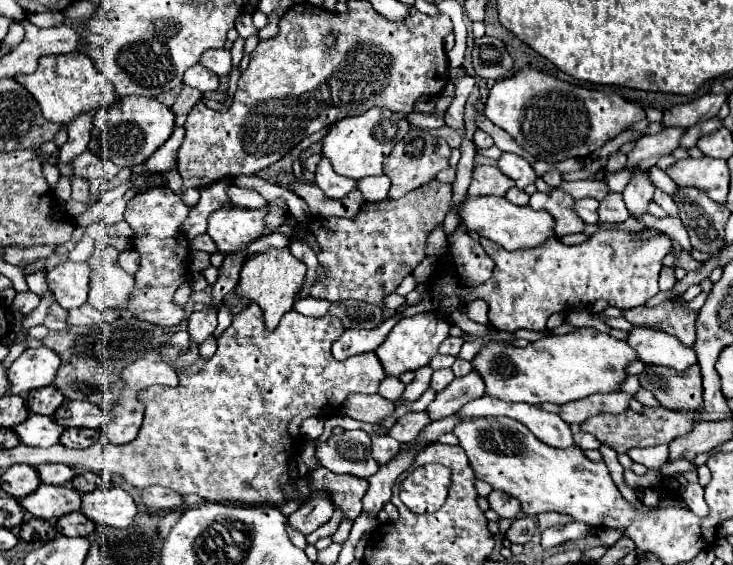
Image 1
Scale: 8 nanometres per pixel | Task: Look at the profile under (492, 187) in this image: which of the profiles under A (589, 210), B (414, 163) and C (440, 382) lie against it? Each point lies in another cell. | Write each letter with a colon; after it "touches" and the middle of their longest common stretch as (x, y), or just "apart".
A: apart
B: apart
C: apart

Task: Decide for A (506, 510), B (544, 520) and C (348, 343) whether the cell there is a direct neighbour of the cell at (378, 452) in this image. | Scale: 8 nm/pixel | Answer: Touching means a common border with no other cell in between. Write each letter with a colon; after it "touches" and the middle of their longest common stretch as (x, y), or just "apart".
A: apart
B: apart
C: apart

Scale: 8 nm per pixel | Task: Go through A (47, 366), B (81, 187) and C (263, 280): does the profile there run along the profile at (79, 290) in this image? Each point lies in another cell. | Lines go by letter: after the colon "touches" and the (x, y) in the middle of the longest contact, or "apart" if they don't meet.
A: apart
B: apart
C: apart

